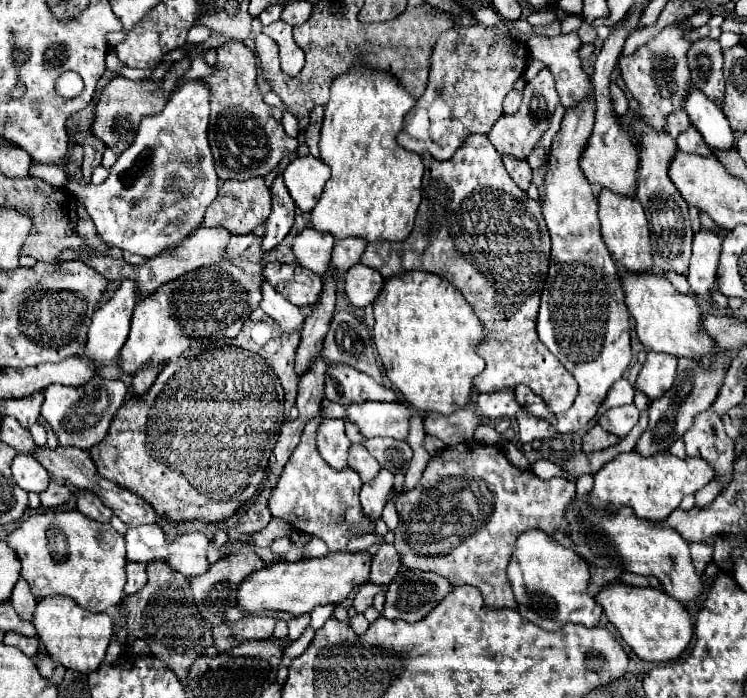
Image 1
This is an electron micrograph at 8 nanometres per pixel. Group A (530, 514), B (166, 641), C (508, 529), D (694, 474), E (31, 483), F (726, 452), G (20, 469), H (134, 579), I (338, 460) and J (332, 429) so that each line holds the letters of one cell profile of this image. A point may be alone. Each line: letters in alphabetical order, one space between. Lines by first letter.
A C
B
D
E G
F
H
I J

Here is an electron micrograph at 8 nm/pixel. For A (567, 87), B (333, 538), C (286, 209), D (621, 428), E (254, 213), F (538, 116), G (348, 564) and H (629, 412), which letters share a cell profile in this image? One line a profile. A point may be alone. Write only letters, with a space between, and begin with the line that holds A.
A
B
C
D H
E
F
G

